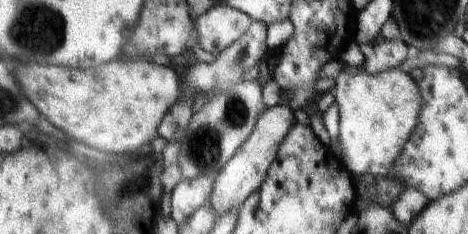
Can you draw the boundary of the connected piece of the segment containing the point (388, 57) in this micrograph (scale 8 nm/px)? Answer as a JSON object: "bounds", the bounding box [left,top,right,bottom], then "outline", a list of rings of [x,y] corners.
{"bounds":[356,39,412,74],"outline":[[[376,39],[372,44],[356,43],[365,55],[365,62],[360,68],[367,74],[377,74],[384,70],[398,68],[410,55],[412,50],[401,39]]]}

